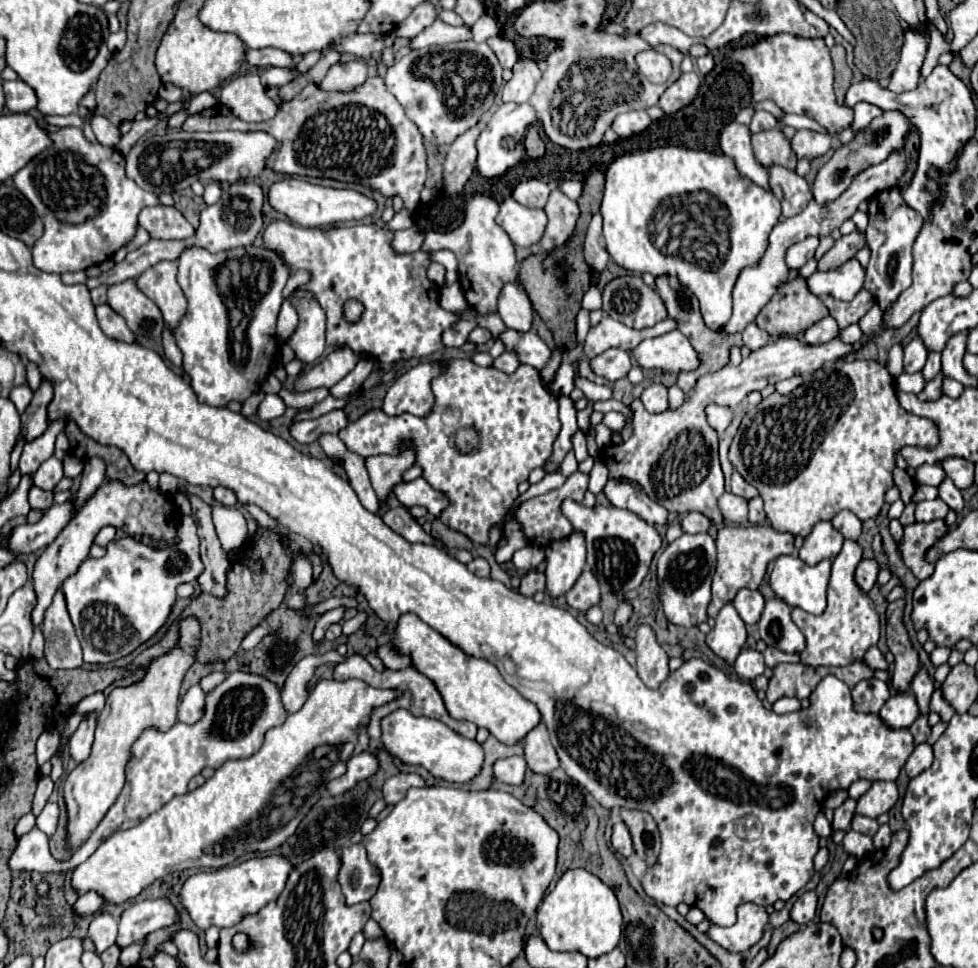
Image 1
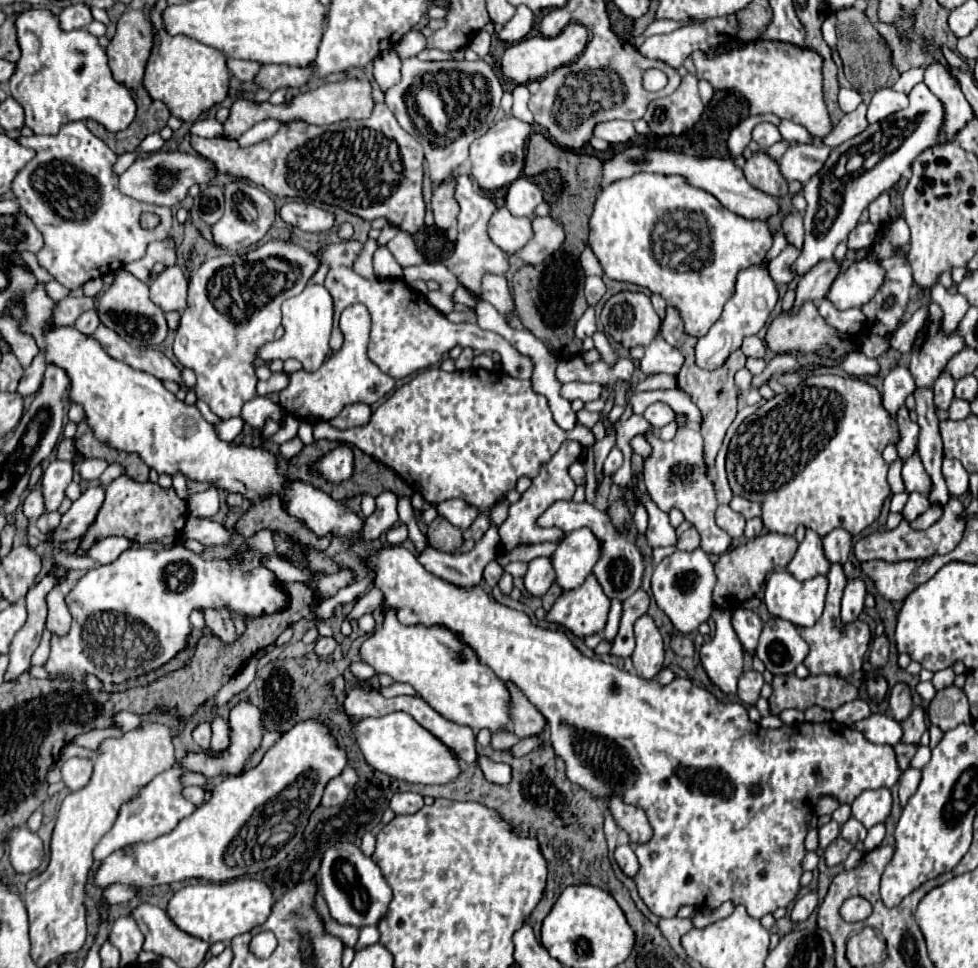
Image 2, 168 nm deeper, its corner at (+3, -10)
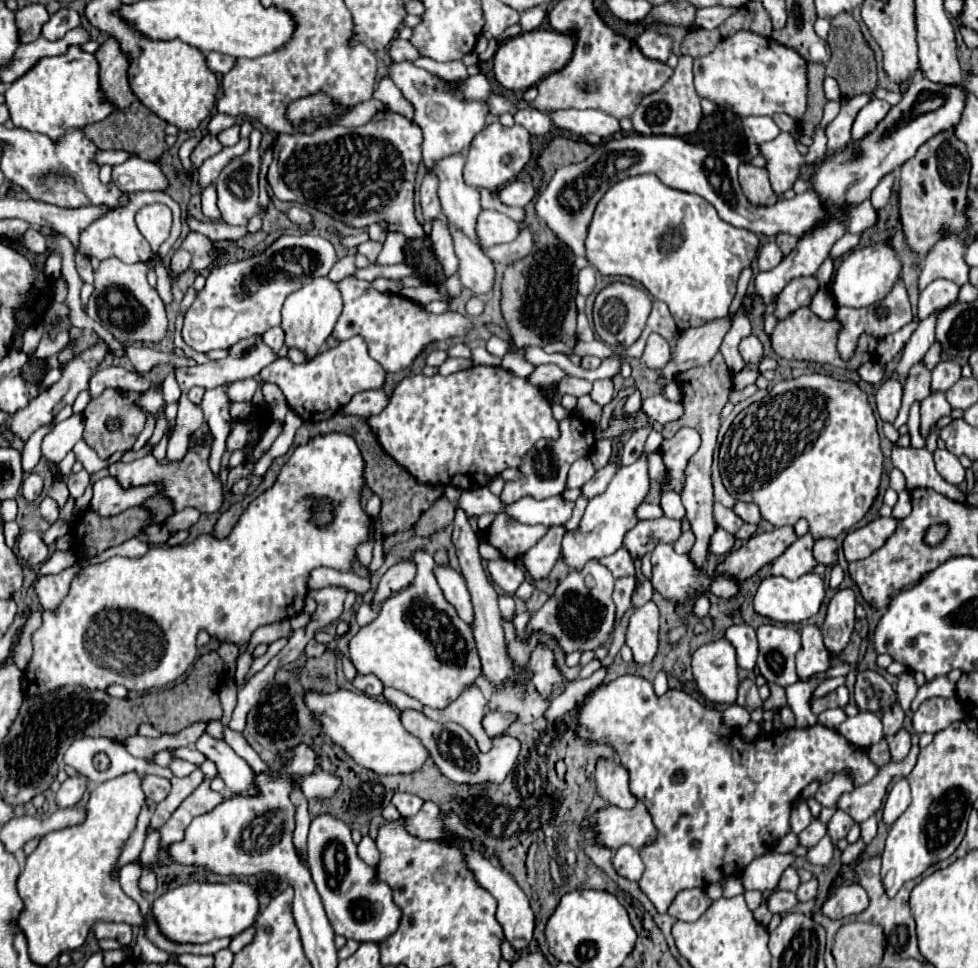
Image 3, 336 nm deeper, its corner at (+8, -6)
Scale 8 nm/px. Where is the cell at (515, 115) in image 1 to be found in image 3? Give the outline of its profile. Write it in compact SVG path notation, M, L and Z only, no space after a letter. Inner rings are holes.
M492 122L472 140L464 166L464 182L472 188L486 188L496 192L504 184L512 182L518 176L518 172L530 162L530 158L532 158L532 144L526 128L518 124L506 128L500 122Z

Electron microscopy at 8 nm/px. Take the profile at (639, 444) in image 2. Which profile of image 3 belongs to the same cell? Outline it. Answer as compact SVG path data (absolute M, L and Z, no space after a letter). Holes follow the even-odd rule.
M658 452L654 454L648 454L648 462L650 462L650 478L658 484L668 484L670 478L668 478L668 468L664 466L662 462L662 456Z

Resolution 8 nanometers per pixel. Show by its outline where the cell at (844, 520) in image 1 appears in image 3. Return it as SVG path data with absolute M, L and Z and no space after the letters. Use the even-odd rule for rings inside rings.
M822 538L822 540L816 540L812 552L814 552L816 562L828 566L828 564L834 564L834 562L836 562L836 558L838 558L838 556L836 556L836 550L838 550L836 540L832 540L832 538Z

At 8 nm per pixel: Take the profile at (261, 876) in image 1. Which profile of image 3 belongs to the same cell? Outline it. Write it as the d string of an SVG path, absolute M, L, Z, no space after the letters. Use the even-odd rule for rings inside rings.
M190 882L168 890L152 904L152 916L160 932L178 944L204 944L214 938L236 936L254 924L258 914L256 892L246 882Z

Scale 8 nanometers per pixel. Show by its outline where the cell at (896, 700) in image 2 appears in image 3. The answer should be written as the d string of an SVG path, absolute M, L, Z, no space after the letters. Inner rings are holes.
M894 704L890 710L886 710L886 712L884 712L884 716L882 716L884 736L886 736L886 738L894 736L894 734L902 728L902 720L904 720L904 712L902 712L900 704Z

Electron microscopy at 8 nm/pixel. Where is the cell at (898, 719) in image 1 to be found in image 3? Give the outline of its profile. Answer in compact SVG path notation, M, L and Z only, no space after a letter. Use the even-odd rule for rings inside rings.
M860 712L854 718L848 718L840 724L838 734L842 734L850 744L860 748L870 748L884 738L882 722L872 712Z

